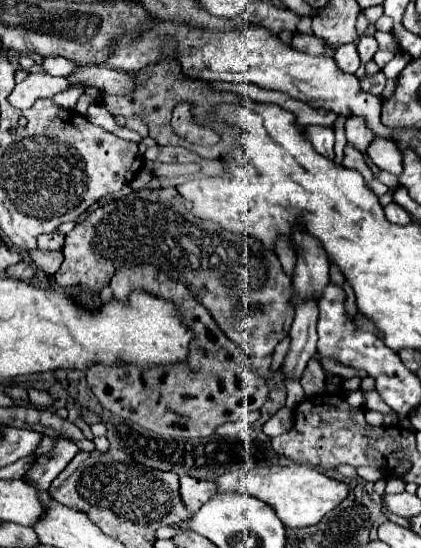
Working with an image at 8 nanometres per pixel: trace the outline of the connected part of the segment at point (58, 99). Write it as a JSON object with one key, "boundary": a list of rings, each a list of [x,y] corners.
{"boundary":[[[73,85],[73,87],[69,87],[69,89],[65,89],[65,91],[49,97],[49,101],[55,103],[55,105],[59,105],[61,109],[73,109],[77,103],[77,99],[83,95],[83,91],[85,91],[85,89]]]}

